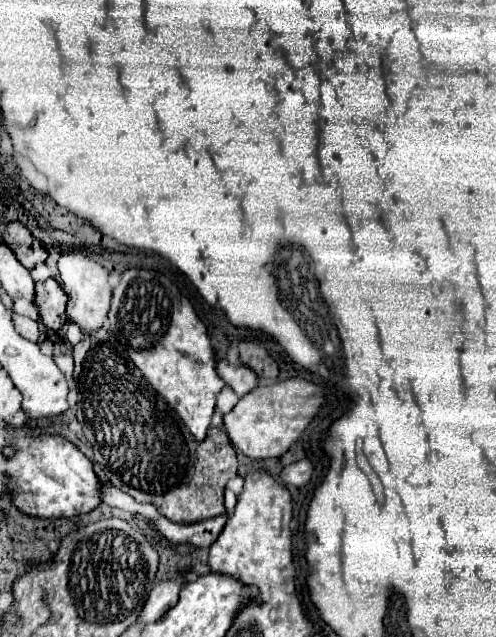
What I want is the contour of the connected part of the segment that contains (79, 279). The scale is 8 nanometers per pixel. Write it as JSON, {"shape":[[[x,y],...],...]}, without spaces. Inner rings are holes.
{"shape":[[[71,252],[71,254],[63,254],[57,262],[59,272],[61,272],[61,282],[63,282],[63,290],[69,296],[67,302],[67,318],[77,324],[81,328],[83,334],[93,334],[97,332],[103,322],[107,320],[107,312],[109,312],[109,302],[111,302],[111,288],[107,284],[107,270],[103,266],[99,266],[97,262],[89,260],[87,256],[79,254],[79,252]]]}

